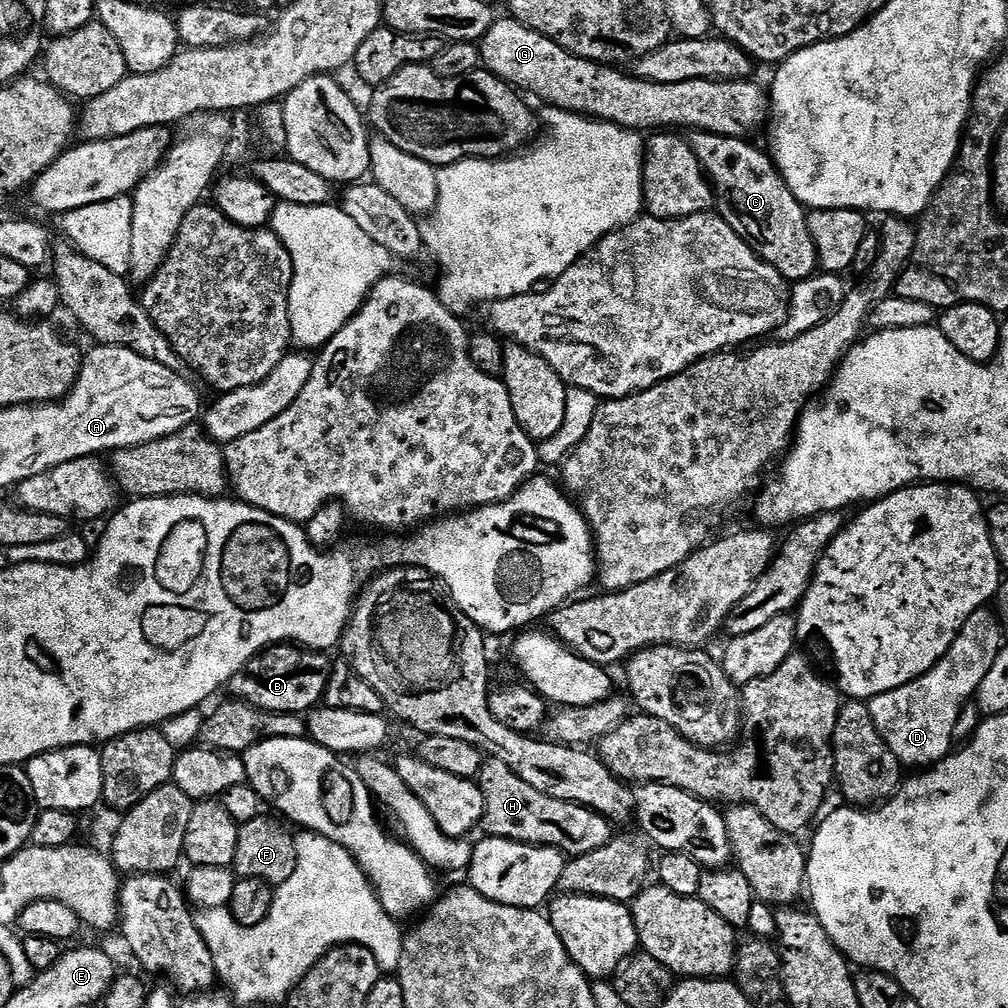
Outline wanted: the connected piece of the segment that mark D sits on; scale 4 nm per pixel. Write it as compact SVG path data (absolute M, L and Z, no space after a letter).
M985 606L970 614L970 618L964 623L964 628L956 635L950 650L926 674L906 682L906 686L898 686L886 694L878 694L873 700L867 701L870 717L877 727L878 734L897 756L901 765L908 767L909 764L912 770L924 770L939 764L953 751L952 735L954 726L958 724L960 711L975 697L979 684L986 677L987 671L990 670L995 656L999 654L1002 647L1000 617L990 609L991 607Z

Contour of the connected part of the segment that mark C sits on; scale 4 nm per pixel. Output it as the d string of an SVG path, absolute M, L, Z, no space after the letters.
M693 131L690 143L709 181L714 185L715 211L752 247L754 254L758 254L766 263L774 266L774 270L778 270L778 274L782 274L789 282L817 275L820 259L814 246L814 238L810 238L808 212L804 205L798 202L798 198L794 198L794 194L776 171L771 155L765 149L763 152L762 149L755 148L747 139L713 132Z

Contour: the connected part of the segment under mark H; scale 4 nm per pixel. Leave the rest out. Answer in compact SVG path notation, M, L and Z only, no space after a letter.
M485 759L480 768L478 783L484 795L483 827L489 836L501 836L507 840L517 840L523 844L541 844L547 848L557 848L569 857L581 856L590 850L598 850L613 839L613 825L582 804L569 800L550 798L542 790L534 790L527 782L522 782L506 762Z

